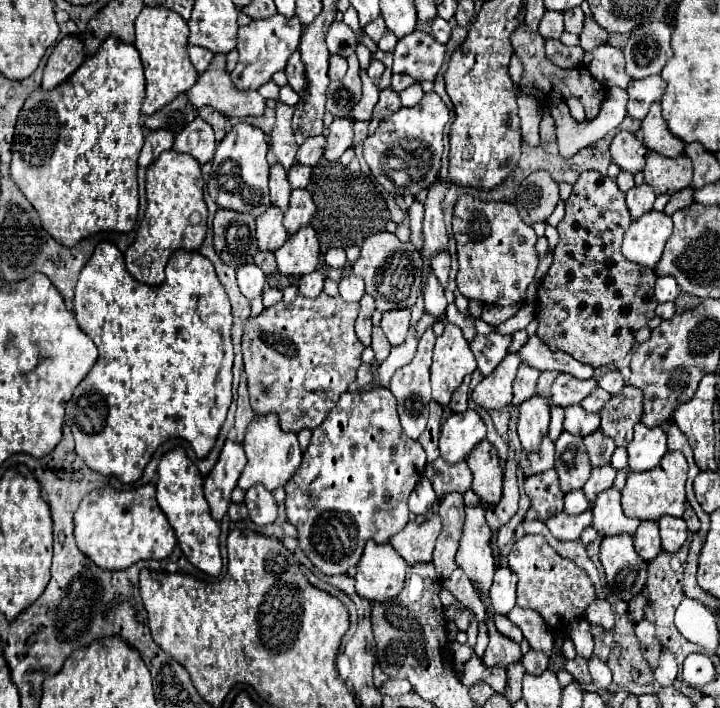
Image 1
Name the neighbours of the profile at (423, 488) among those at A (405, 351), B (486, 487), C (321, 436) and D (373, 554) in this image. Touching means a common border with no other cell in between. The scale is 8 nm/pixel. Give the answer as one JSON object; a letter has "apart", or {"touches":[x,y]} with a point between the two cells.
{"A":"apart","B":"apart","C":{"touches":[411,492]},"D":"apart"}

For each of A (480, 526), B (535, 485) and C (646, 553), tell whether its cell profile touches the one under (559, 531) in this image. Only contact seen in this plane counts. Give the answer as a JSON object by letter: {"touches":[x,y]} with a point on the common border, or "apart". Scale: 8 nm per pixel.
{"A":"apart","B":{"touches":[553,515]},"C":"apart"}

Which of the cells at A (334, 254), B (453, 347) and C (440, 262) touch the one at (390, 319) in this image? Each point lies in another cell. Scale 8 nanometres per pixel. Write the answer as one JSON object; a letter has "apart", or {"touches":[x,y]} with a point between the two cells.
{"A":"apart","B":"apart","C":"apart"}

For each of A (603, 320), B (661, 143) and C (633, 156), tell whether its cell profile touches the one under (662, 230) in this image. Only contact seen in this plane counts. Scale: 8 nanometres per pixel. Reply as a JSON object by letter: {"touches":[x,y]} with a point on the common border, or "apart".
{"A":{"touches":[630,259]},"B":"apart","C":"apart"}

